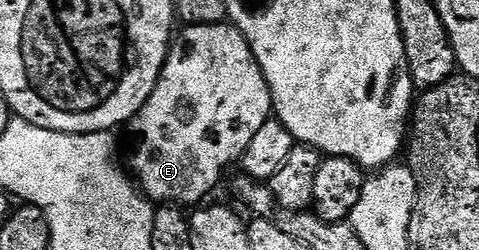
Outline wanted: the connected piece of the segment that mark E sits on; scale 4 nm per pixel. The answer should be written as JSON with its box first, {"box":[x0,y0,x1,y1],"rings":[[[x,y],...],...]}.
{"box":[128,22,272,205],"rings":[[[229,22],[217,23],[216,25],[196,25],[195,27],[187,26],[186,32],[182,35],[182,40],[175,42],[171,46],[167,56],[166,64],[162,67],[162,72],[158,78],[156,89],[148,97],[148,101],[140,109],[140,113],[135,115],[128,124],[128,130],[134,134],[134,152],[130,155],[130,167],[133,178],[136,180],[139,188],[144,192],[147,199],[158,205],[187,205],[186,203],[201,204],[214,191],[214,186],[222,179],[222,174],[230,166],[237,164],[241,160],[242,154],[248,149],[248,144],[252,137],[256,137],[260,125],[264,121],[272,118],[272,100],[270,98],[270,86],[266,83],[264,73],[252,53],[250,43],[246,36],[242,34],[239,28],[231,25]]]}

